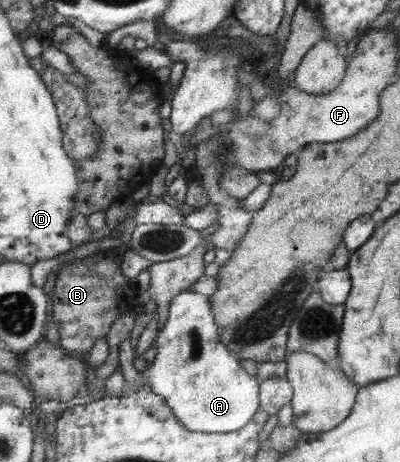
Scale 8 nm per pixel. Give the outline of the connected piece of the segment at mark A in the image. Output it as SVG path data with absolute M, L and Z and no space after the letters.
M190 287L175 296L168 306L167 321L157 332L155 353L149 365L141 371L144 387L162 396L170 411L177 417L183 428L207 434L230 433L242 430L259 411L258 389L260 381L250 376L239 366L239 359L229 356L229 350L218 337L214 313L210 307L209 295L193 293Z

